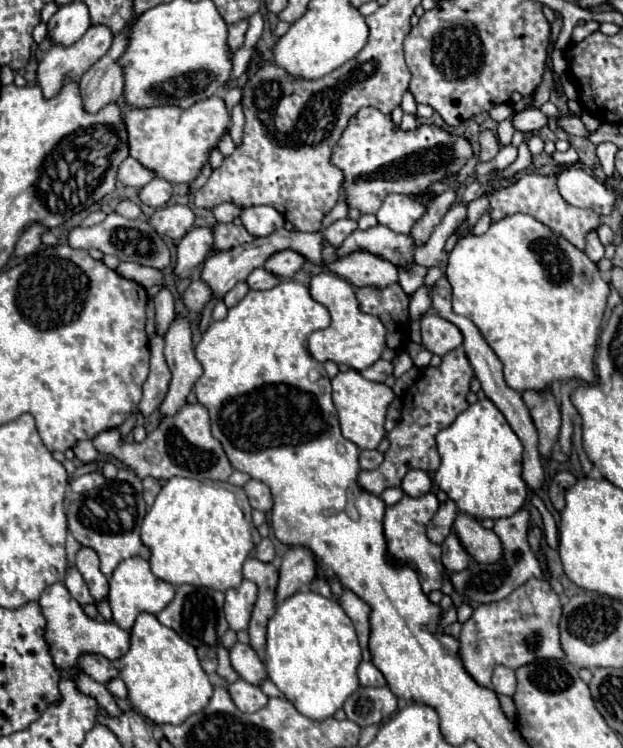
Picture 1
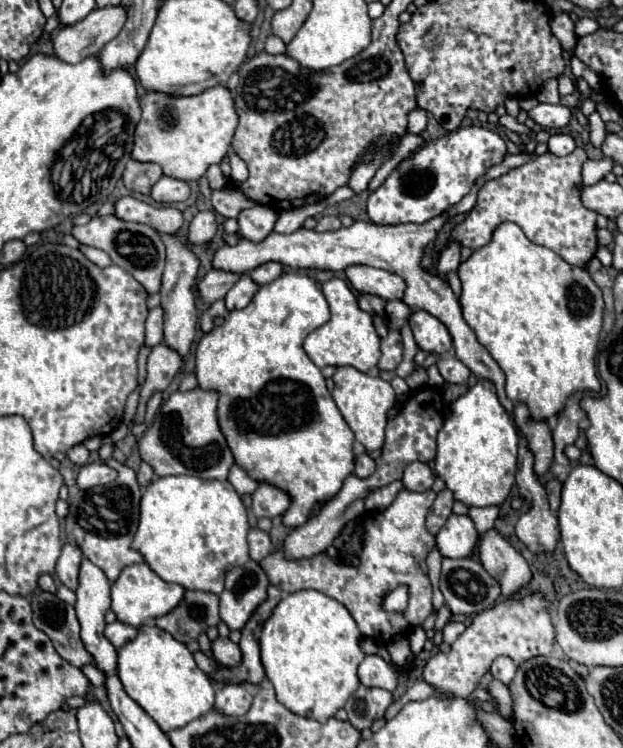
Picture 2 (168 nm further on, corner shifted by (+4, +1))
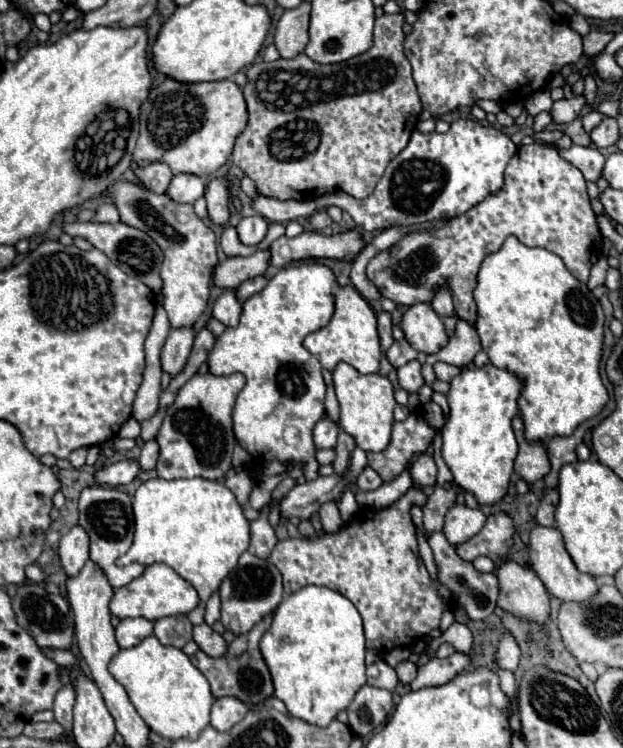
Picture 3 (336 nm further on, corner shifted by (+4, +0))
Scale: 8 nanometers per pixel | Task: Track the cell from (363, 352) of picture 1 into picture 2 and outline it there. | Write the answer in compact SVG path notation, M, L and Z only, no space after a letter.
M338 277L328 279L326 283L322 283L322 293L330 305L330 321L324 323L322 327L318 327L316 331L312 331L306 341L304 341L304 351L308 353L308 357L322 369L326 365L334 365L334 367L342 367L342 365L350 365L358 371L368 373L370 369L376 367L378 359L380 359L380 337L376 335L374 323L372 323L372 315L368 315L366 311L360 311L356 295L352 293L352 289Z

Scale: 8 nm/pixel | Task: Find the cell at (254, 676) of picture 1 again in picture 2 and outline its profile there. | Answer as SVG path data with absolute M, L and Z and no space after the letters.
M218 637L214 643L212 643L212 653L214 657L224 665L224 667L238 667L242 663L242 651L240 647L230 641L230 639L222 639Z

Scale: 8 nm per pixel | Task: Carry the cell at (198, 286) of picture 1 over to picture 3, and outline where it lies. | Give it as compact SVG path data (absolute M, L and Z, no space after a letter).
M256 250L252 256L234 256L216 266L214 284L220 288L238 288L244 280L260 276L270 264L270 250Z

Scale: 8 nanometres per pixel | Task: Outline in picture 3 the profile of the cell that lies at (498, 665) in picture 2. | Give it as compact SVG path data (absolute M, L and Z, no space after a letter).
M504 630L500 640L498 640L498 650L496 650L496 662L500 668L504 670L510 670L514 672L518 668L518 662L520 662L520 648L514 640L514 636Z

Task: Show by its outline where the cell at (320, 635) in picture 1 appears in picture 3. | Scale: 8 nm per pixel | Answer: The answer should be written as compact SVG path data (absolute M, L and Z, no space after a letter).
M304 586L284 598L272 616L270 630L260 640L260 650L272 674L274 696L286 704L294 718L300 718L308 724L328 726L338 712L350 706L356 692L366 684L366 645L362 618L346 596L326 586Z

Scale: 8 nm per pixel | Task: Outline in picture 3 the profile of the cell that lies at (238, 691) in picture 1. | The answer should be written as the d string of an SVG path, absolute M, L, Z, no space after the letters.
M220 698L212 704L212 720L210 726L218 732L226 732L236 726L248 712L246 704L240 704L236 698Z

